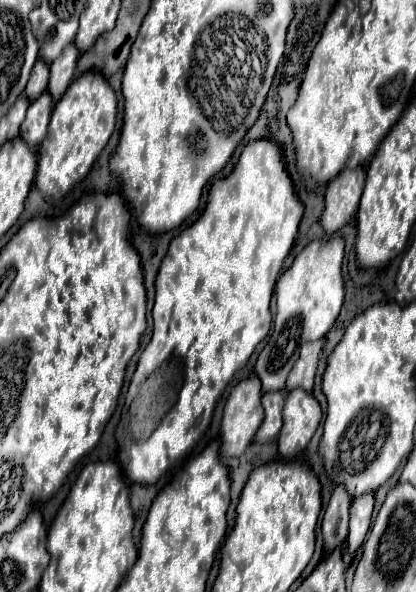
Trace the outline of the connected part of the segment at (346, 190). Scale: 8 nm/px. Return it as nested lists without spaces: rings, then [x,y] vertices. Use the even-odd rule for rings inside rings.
[[[364,167],[344,169],[334,181],[330,181],[326,189],[326,207],[320,217],[320,225],[326,233],[336,233],[356,215],[364,181]]]

